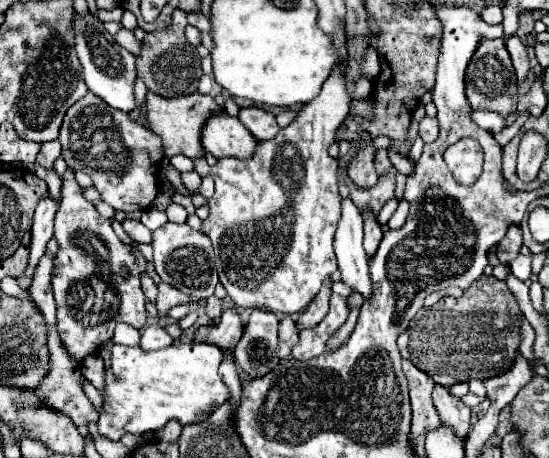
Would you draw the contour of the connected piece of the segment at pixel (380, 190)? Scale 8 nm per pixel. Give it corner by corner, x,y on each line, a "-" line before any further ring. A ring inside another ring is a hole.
393,167
389,173
381,175
381,177
379,177
379,183
377,183
375,187
371,187
371,189
359,189
359,187
355,187
355,185
351,183
348,174
346,174
343,181
347,181
347,185
349,185
349,189
351,189
351,201
357,205
357,209
361,209
361,215
369,209
369,211
373,213
373,217
377,217
379,211
381,211
381,207
383,207
389,199
393,199
395,173
397,173
397,171
395,171
395,167

